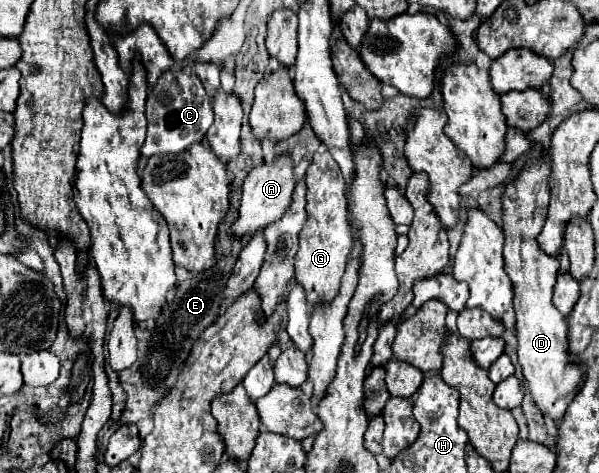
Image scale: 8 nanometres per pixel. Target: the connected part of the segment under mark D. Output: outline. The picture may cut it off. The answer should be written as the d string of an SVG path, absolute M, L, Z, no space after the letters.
M528 159L524 163L524 169L520 175L506 183L502 193L502 231L504 231L504 269L514 285L514 311L516 311L516 337L518 337L518 363L522 367L522 375L530 385L532 397L538 405L538 409L548 415L552 421L560 421L562 413L570 405L570 401L576 397L576 391L582 387L582 369L578 363L570 361L570 355L566 353L566 317L558 313L558 309L552 303L552 289L558 275L558 259L552 255L546 255L536 237L542 231L542 225L546 221L548 213L548 201L550 201L550 163L540 159Z

